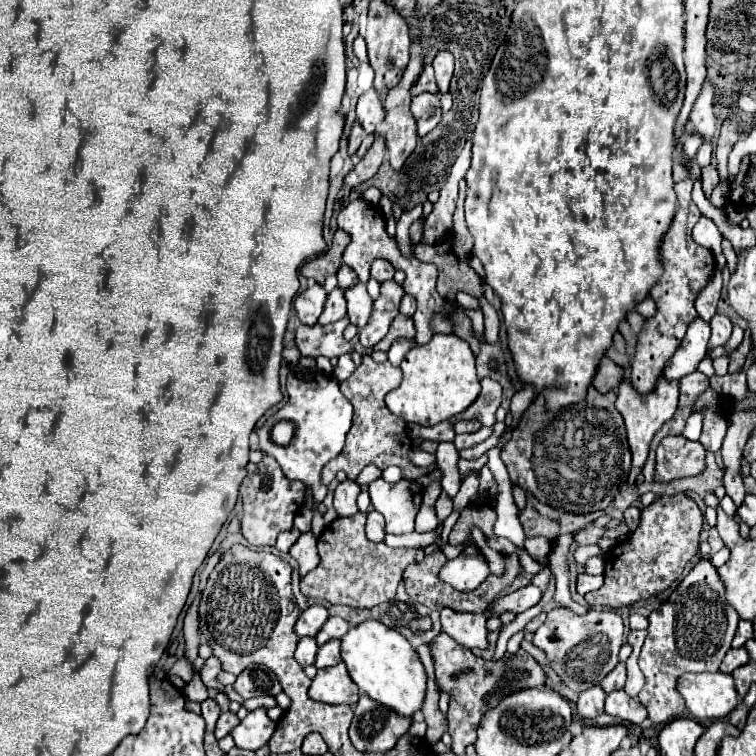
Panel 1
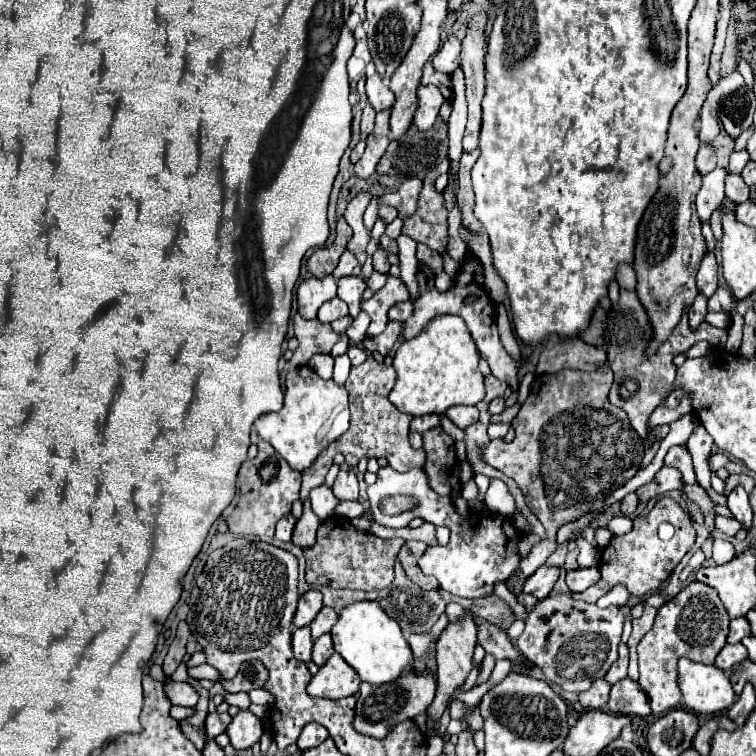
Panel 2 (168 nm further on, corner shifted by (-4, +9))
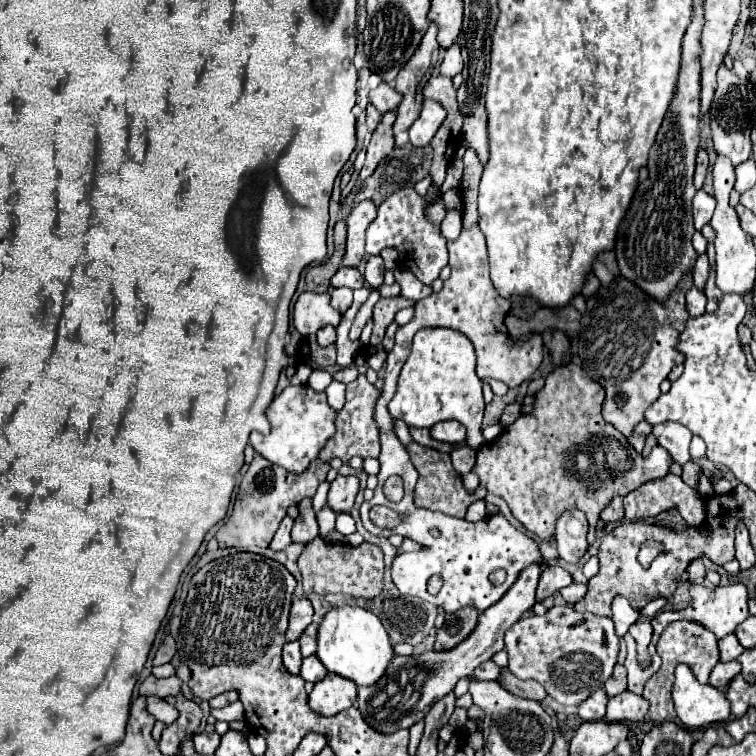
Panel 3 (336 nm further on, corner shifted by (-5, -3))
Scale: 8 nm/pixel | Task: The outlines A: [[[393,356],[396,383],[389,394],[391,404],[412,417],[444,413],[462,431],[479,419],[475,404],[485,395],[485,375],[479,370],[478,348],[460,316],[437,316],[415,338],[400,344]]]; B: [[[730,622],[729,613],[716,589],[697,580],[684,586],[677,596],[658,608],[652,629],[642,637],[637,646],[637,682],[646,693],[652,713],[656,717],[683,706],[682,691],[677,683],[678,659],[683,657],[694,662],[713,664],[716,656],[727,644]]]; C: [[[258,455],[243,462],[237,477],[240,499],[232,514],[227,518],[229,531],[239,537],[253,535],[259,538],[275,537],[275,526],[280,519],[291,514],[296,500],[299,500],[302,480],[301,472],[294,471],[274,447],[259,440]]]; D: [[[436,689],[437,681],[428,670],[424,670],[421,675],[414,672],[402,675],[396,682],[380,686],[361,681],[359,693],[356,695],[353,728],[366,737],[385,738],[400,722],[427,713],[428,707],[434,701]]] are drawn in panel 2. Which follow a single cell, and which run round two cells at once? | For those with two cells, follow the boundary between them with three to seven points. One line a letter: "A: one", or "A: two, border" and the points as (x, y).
A: two, border (475, 405), (451, 405), (442, 412)
B: one
C: one
D: one

